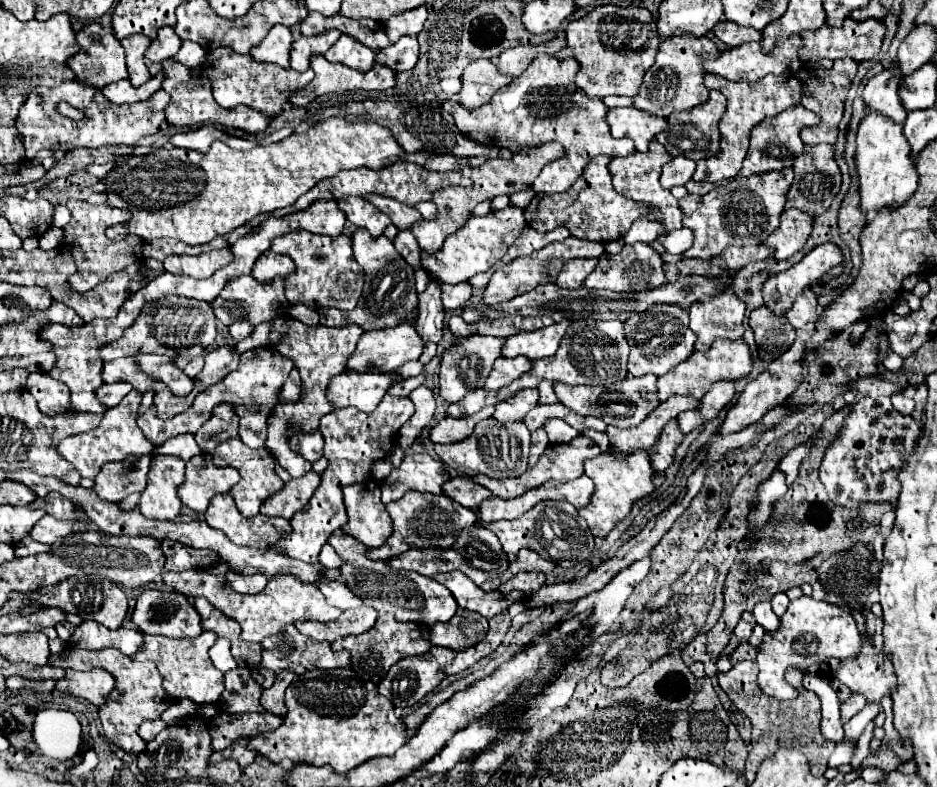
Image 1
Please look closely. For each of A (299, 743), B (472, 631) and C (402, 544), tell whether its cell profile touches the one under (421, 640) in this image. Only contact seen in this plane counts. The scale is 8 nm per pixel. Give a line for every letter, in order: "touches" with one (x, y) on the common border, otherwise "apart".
A: touches (361, 677)
B: touches (428, 638)
C: apart

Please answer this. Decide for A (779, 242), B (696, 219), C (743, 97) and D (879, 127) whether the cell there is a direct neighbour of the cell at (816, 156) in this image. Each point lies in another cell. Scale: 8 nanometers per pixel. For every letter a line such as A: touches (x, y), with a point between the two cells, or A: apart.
A: touches (800, 210)
B: touches (789, 187)
C: apart
D: apart

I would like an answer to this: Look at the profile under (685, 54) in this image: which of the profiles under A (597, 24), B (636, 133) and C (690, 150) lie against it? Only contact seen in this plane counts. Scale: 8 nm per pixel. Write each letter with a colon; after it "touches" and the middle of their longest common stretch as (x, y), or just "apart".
A: touches (648, 68)
B: touches (648, 112)
C: touches (690, 108)

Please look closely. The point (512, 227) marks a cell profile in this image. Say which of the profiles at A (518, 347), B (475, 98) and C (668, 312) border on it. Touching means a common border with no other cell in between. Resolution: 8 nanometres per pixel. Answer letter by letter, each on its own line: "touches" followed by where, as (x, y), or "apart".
A: apart
B: apart
C: apart

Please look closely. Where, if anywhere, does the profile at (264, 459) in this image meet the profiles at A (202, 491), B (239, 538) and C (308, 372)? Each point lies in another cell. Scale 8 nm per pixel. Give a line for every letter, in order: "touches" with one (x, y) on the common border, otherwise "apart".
A: touches (227, 466)
B: touches (239, 509)
C: touches (272, 454)

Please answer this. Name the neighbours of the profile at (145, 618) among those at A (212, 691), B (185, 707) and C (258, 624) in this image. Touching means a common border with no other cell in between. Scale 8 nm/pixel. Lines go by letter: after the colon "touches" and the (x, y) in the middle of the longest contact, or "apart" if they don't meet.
A: touches (188, 637)
B: apart
C: touches (182, 594)

